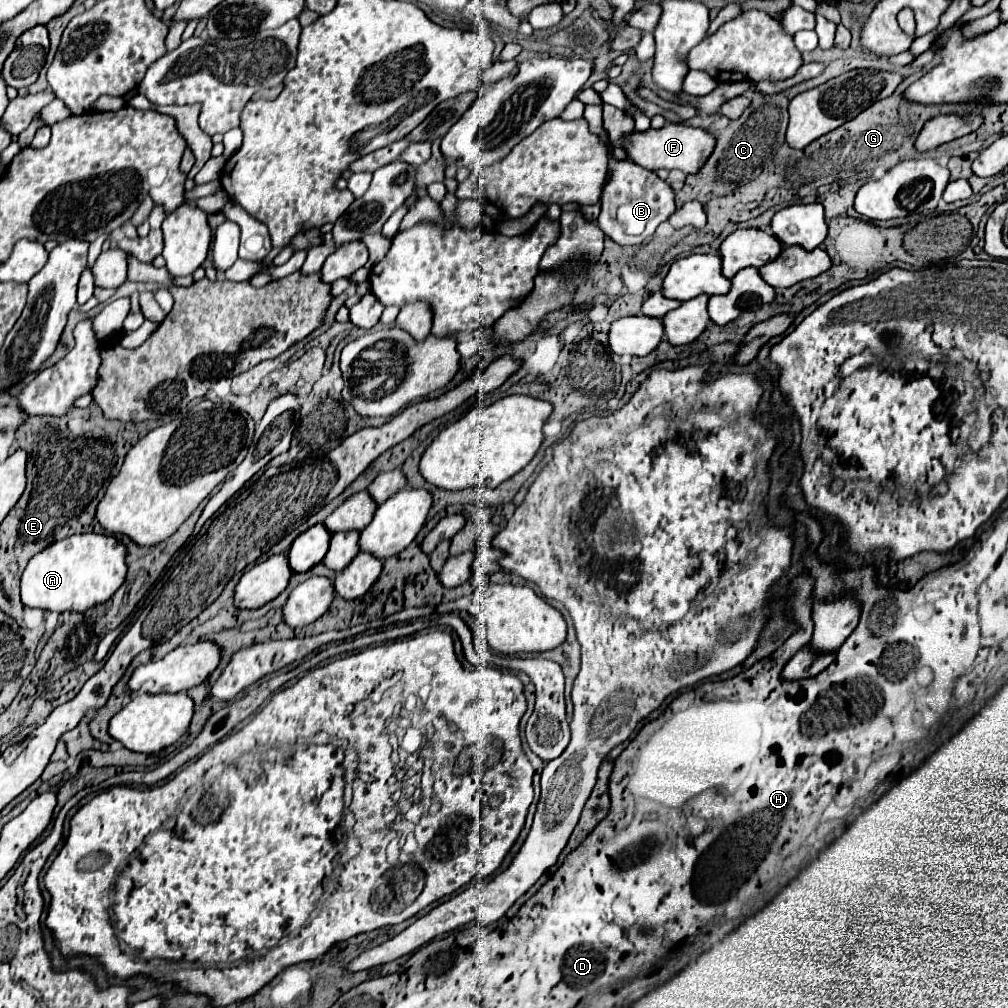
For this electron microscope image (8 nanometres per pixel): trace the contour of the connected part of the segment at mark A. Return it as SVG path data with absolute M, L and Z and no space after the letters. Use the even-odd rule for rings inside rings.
M73 534L35 554L21 576L21 600L27 608L85 612L107 602L125 582L127 546L111 534Z

